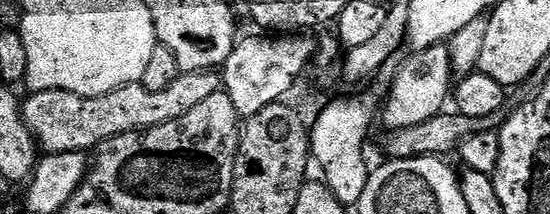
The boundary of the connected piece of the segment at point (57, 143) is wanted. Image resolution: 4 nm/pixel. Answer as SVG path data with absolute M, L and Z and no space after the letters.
M193 70L181 73L180 77L166 88L166 92L150 92L142 84L134 86L123 86L109 94L87 98L78 96L74 92L62 92L61 90L37 90L29 93L22 102L24 112L24 123L31 128L33 135L41 151L50 154L61 154L62 152L92 152L104 142L109 142L114 136L125 134L131 130L149 130L151 126L161 126L170 120L178 120L178 116L186 116L190 108L202 104L209 96L221 93L222 78L214 70Z

